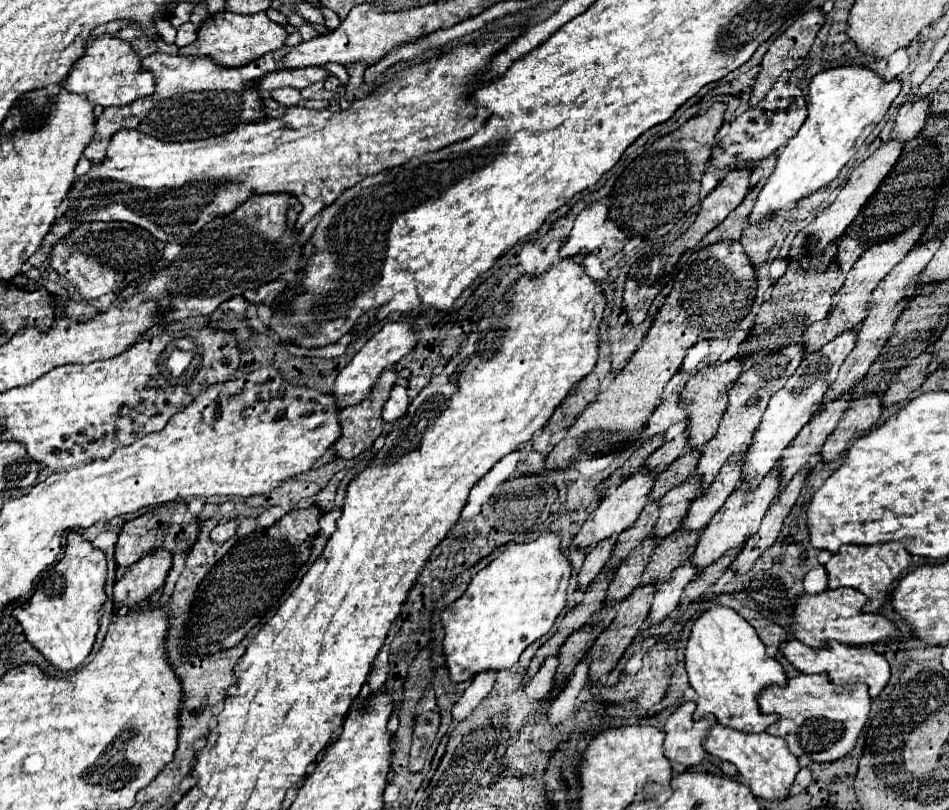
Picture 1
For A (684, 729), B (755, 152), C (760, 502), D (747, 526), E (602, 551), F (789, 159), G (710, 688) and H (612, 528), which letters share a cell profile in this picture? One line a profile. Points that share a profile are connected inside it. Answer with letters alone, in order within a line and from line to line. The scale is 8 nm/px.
A
B
C D
E
F
G
H

